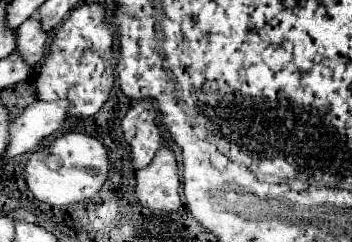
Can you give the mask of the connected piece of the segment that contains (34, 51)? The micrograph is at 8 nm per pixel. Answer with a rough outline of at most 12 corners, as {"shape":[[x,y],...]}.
{"shape":[[31,17],[17,29],[17,49],[37,65],[45,57],[49,31]]}

